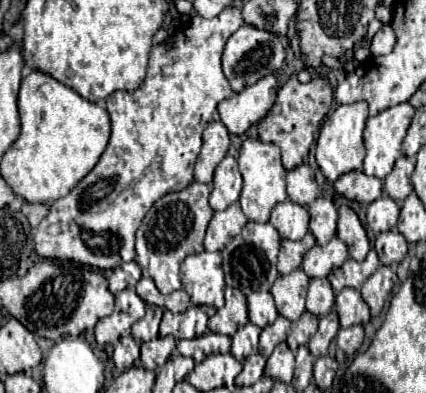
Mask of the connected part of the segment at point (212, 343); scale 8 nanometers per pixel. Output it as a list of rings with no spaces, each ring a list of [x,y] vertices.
[[[211,331],[193,340],[179,340],[177,350],[183,356],[193,358],[197,364],[205,360],[212,353],[229,353],[231,348],[231,337],[213,333]]]

